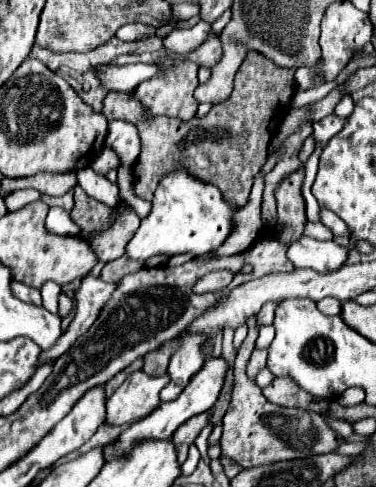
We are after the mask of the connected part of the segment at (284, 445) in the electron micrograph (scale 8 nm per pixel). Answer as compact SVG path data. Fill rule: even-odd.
M256 315L248 319L247 328L249 328L249 334L241 344L241 348L237 350L237 358L233 364L235 388L233 388L233 400L231 400L229 412L223 418L221 454L235 460L243 468L251 468L251 466L279 462L279 460L295 460L295 458L307 458L311 454L333 452L343 442L343 438L337 436L317 412L271 404L261 394L261 388L245 376L245 366L249 362L249 356L255 348L255 340L258 337Z

